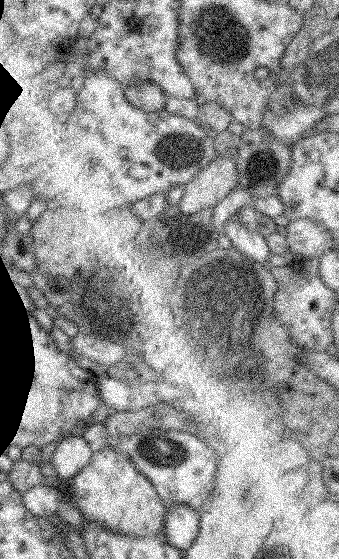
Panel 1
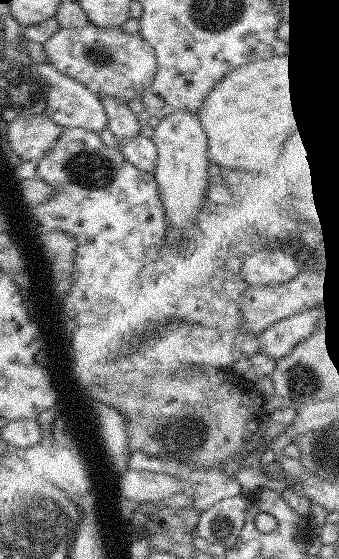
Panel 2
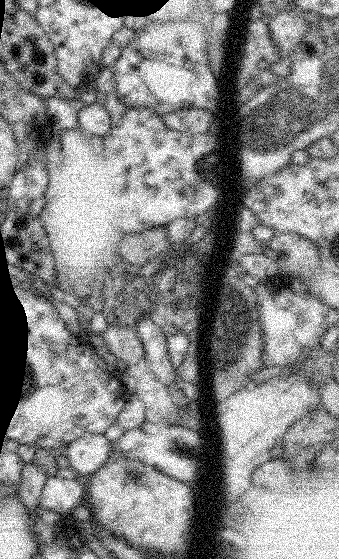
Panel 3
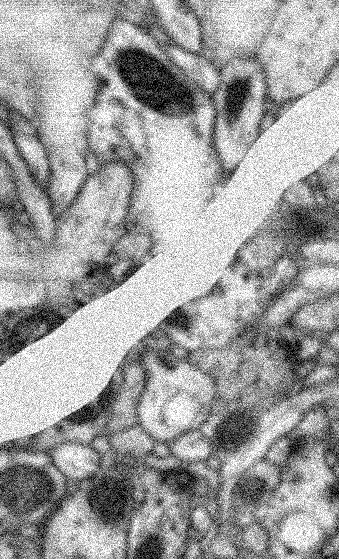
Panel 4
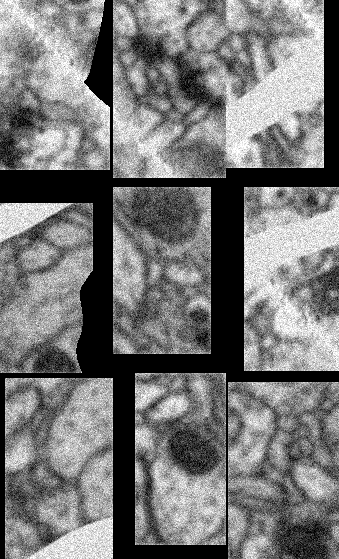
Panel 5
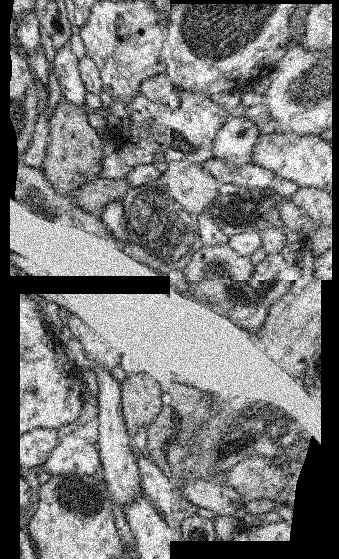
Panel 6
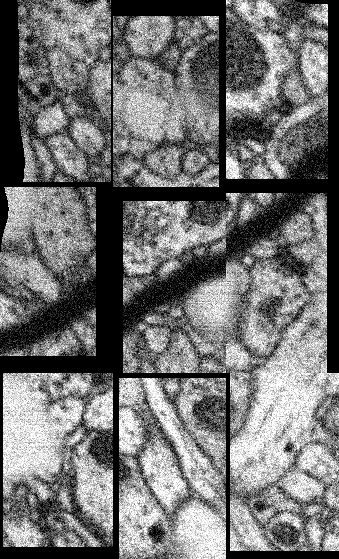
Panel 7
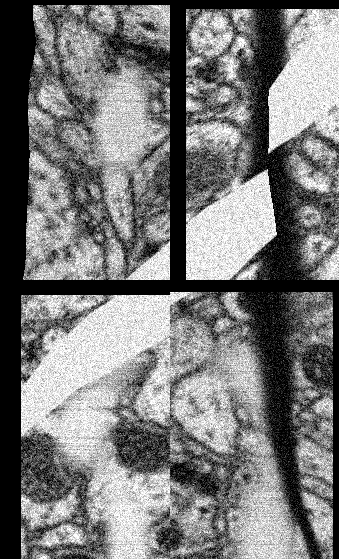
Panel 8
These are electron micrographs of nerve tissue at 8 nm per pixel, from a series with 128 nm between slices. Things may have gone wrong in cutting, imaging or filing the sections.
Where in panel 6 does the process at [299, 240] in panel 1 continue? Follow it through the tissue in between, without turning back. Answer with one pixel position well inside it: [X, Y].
[320, 205]

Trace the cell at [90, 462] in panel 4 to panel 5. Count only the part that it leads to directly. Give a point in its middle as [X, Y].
[142, 438]

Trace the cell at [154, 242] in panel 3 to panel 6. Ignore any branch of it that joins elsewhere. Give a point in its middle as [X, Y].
[95, 195]

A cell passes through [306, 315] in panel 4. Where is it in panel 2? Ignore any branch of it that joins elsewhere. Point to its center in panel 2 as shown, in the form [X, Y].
[278, 341]

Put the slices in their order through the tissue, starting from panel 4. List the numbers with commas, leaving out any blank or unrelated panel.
4, 2, 8, 5, 6, 7, 3, 1

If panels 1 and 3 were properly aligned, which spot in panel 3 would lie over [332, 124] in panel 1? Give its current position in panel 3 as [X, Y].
[318, 143]

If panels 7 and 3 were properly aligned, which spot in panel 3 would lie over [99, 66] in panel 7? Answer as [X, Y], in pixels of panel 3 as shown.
[108, 53]

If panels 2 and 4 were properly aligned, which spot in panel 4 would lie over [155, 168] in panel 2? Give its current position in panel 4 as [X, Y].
[218, 101]

